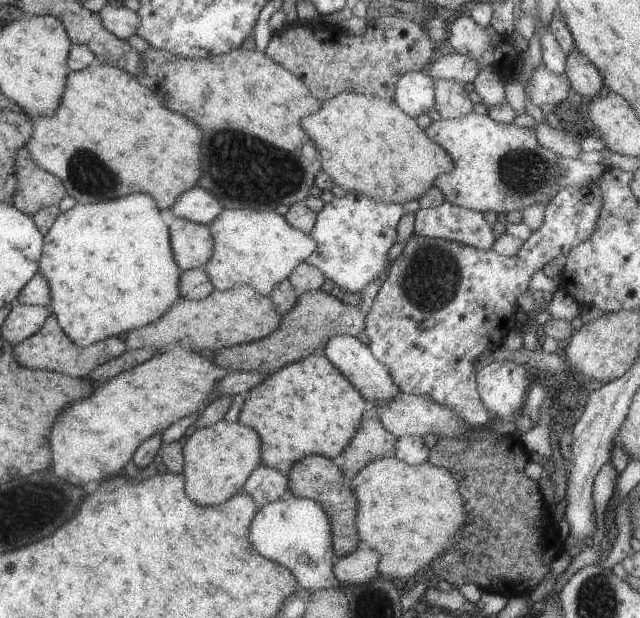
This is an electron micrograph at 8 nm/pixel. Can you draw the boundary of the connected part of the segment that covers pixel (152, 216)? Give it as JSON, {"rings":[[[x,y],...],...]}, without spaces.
{"rings":[[[129,194],[125,198],[117,198],[117,200],[105,200],[105,202],[93,202],[88,204],[76,203],[73,208],[59,212],[53,224],[49,226],[49,230],[42,236],[43,246],[41,246],[41,255],[39,256],[39,263],[37,272],[47,280],[47,288],[49,288],[49,302],[47,302],[47,309],[50,314],[55,316],[57,324],[71,343],[76,346],[90,346],[95,342],[100,342],[109,336],[116,336],[119,333],[133,330],[133,328],[140,328],[159,320],[179,298],[179,268],[173,262],[173,256],[169,244],[169,236],[167,226],[161,219],[160,209],[157,204],[145,196],[145,194]]]}

